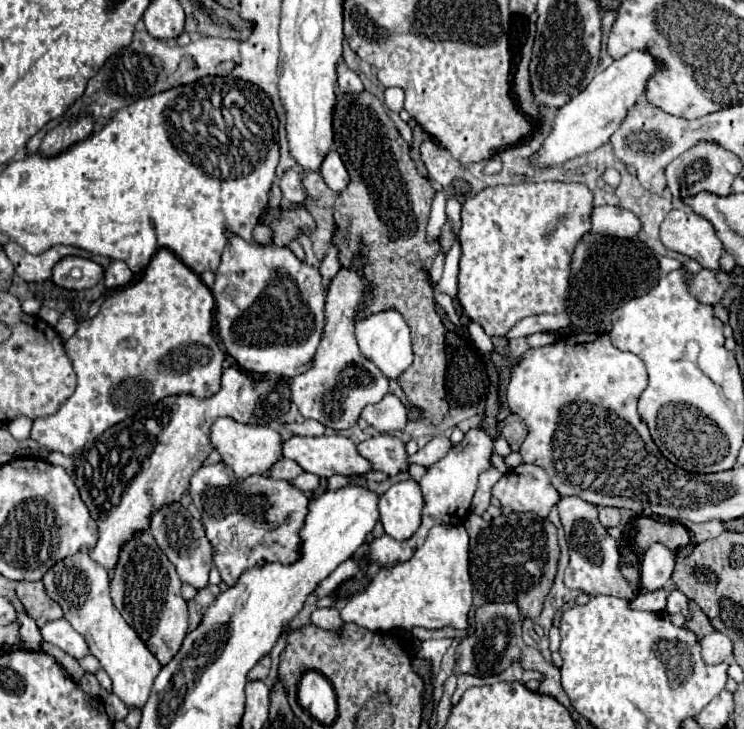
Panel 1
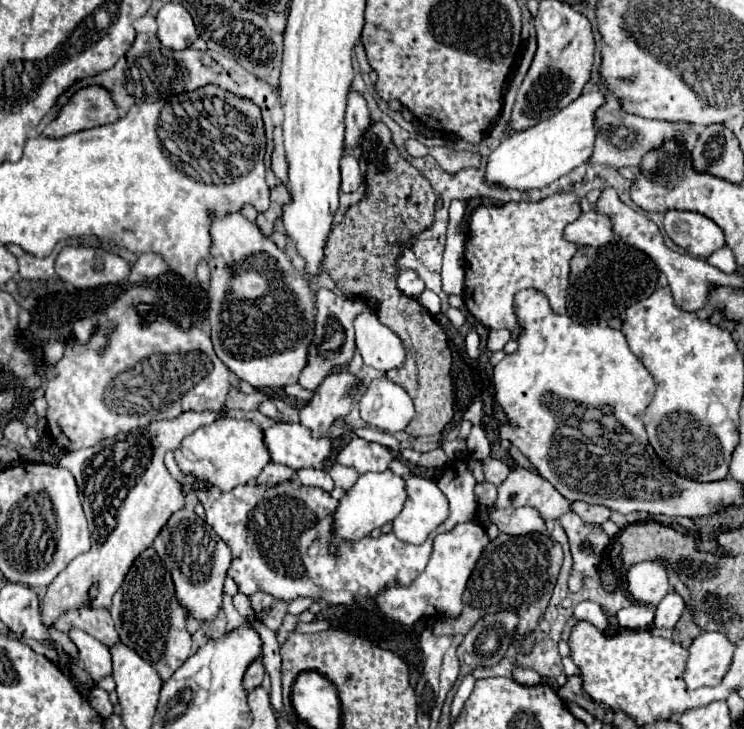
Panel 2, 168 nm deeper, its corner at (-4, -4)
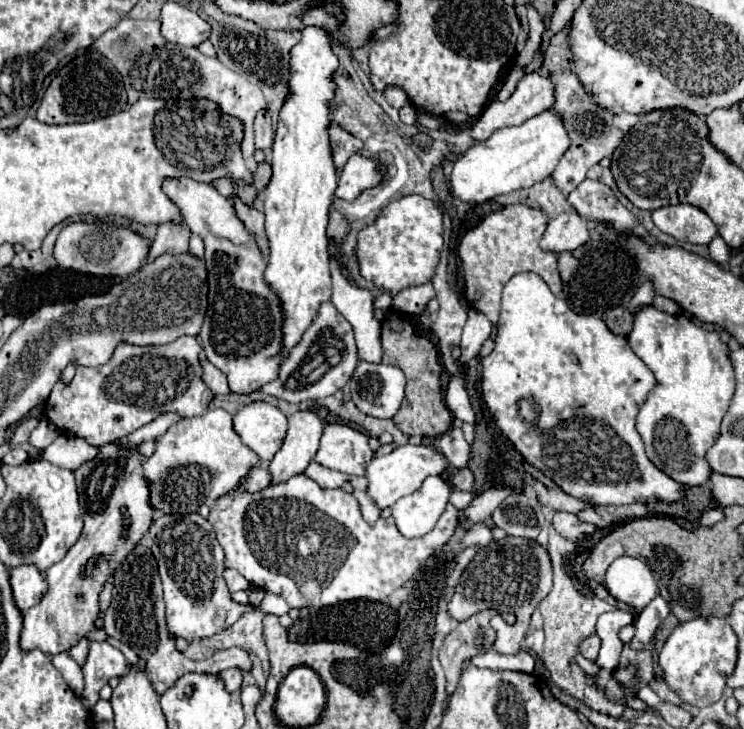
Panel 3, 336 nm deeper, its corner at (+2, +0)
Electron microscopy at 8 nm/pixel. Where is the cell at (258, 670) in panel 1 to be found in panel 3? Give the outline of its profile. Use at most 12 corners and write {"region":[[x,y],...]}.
{"region":[[223,670],[219,676],[229,692],[241,688],[241,670]]}

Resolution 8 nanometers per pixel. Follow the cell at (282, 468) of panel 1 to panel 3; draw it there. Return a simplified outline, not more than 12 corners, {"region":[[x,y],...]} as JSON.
{"region":[[257,466],[247,478],[245,492],[269,486],[269,470]]}

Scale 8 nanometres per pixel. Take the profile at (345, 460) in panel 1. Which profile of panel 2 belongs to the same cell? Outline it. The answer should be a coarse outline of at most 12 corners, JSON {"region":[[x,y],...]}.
{"region":[[295,422],[265,430],[273,462],[293,470],[323,468],[331,438],[313,438]]}

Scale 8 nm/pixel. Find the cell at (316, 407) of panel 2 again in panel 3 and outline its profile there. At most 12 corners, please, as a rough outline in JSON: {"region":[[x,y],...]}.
{"region":[[313,412],[289,418],[269,462],[271,484],[301,474],[319,448],[323,422]]}

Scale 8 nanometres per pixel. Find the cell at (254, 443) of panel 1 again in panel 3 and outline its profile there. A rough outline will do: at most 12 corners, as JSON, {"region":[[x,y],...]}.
{"region":[[223,408],[179,418],[143,462],[149,504],[191,514],[257,454]]}

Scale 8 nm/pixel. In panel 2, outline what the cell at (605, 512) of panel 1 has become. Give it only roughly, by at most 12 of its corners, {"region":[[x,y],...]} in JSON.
{"region":[[573,502],[577,512],[589,524],[603,524],[611,518],[607,506]]}

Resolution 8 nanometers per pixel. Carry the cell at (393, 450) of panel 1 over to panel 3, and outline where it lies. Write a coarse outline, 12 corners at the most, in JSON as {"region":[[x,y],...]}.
{"region":[[341,422],[323,428],[315,462],[363,476],[373,450]]}

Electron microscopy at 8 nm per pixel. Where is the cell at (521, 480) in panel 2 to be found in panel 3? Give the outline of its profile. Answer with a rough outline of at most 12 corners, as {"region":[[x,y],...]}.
{"region":[[491,488],[473,498],[465,510],[469,522],[483,522],[493,514],[511,488]]}

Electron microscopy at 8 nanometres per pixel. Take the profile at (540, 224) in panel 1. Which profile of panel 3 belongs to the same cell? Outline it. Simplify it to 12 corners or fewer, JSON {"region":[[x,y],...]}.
{"region":[[523,204],[471,228],[459,256],[469,306],[497,324],[501,292],[535,272],[561,294],[547,216]]}

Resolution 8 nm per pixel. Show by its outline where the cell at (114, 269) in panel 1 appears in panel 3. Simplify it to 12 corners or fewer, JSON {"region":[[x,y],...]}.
{"region":[[163,222],[149,250],[161,254],[189,250],[189,226]]}

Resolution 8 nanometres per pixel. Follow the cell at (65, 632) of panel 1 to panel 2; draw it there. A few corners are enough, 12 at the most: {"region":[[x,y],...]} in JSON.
{"region":[[77,628],[69,630],[83,668],[97,680],[111,674],[105,644]]}

